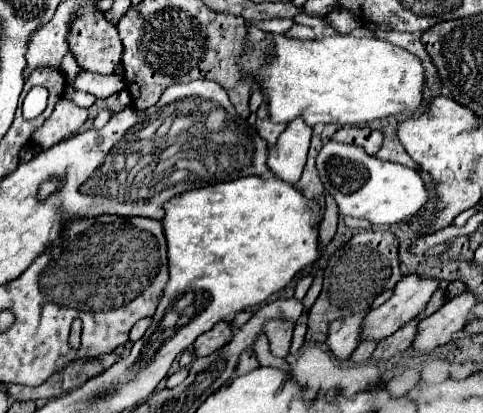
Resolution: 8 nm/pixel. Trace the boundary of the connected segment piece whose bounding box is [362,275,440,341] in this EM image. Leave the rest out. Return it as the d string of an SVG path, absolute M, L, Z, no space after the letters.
M404 275L394 289L394 295L380 305L378 309L372 309L364 319L364 333L362 339L374 339L380 341L394 331L398 331L408 319L418 317L434 291L438 289L440 281L434 277L420 277L420 275Z

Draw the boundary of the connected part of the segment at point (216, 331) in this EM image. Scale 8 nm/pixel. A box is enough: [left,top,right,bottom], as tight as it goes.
[194,323,232,357]

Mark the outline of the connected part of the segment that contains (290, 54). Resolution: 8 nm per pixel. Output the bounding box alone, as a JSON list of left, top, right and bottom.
[240,26,424,127]

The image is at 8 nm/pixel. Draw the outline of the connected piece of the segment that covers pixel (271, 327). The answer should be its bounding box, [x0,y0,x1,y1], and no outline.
[266,323,294,357]

